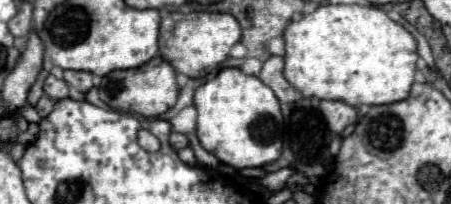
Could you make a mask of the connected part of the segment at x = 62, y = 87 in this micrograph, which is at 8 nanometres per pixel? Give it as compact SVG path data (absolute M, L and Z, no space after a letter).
M49 74L49 76L45 78L43 90L45 90L45 94L47 94L51 100L63 100L63 98L69 96L69 86L65 84L65 80L55 78L53 74Z

